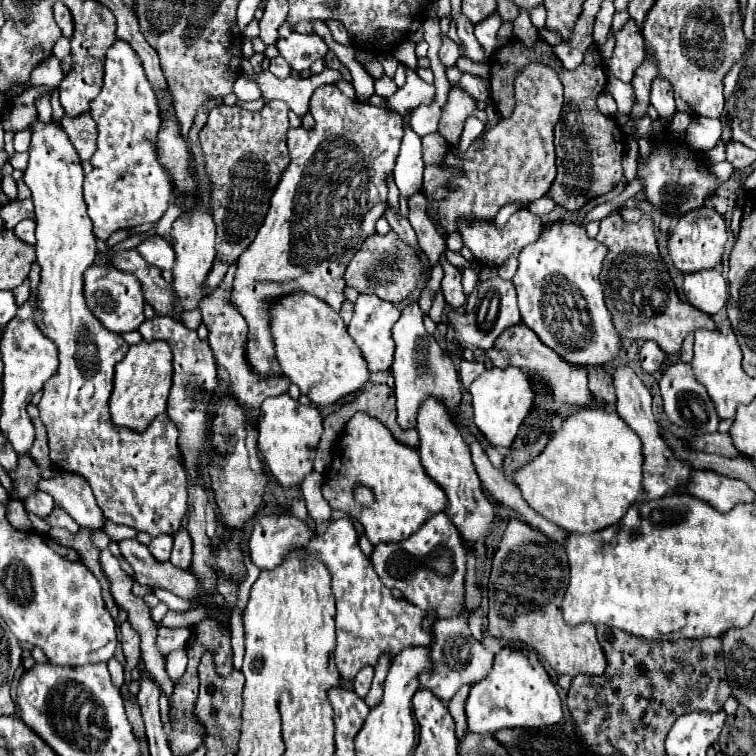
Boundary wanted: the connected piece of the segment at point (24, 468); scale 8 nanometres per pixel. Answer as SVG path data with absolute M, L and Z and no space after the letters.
M29 454L19 458L17 470L11 472L9 476L13 478L13 484L15 484L15 490L17 490L17 494L11 494L13 500L23 500L29 494L37 492L37 484L43 480L41 468L35 464L35 460Z

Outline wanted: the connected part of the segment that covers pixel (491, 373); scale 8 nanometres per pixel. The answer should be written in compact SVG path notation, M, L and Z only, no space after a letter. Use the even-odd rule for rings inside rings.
M489 368L471 384L469 392L473 396L477 428L493 446L509 448L525 418L533 410L533 402L537 396L533 384L529 382L529 376L523 374L519 368Z

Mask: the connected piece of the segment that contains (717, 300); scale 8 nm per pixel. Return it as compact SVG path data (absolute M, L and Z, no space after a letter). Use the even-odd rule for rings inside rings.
M719 268L685 274L683 290L687 302L707 314L717 314L727 304L727 280Z

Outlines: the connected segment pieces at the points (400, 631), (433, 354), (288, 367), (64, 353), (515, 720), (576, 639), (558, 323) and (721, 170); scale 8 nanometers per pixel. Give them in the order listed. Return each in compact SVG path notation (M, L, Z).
M343 516L339 520L329 522L325 532L313 536L305 550L319 558L331 574L331 590L337 602L335 664L343 678L353 680L363 666L375 666L379 654L383 652L395 656L407 646L429 646L429 634L421 628L425 612L407 602L405 598L393 598L391 590L381 582L381 578L377 578L369 556L365 556L359 548L357 530L353 526L351 516Z
M419 302L407 304L407 308L401 312L401 318L393 326L393 340L395 340L395 362L391 366L395 376L395 396L397 396L397 422L401 428L415 426L415 416L419 410L419 404L427 396L435 396L445 402L445 406L455 412L459 400L461 400L461 386L459 376L455 370L455 364L449 356L443 354L437 340L425 330L423 324L425 314L419 308Z
M303 290L297 294L285 294L285 298L277 298L277 302L271 302L269 306L271 316L271 334L275 342L275 356L279 360L279 366L287 378L299 386L301 394L307 394L313 404L327 406L337 402L339 398L347 396L349 392L355 392L363 388L369 380L369 368L359 352L359 348L353 344L347 326L343 324L339 312L329 308L319 298L313 298L313 294L305 294Z
M33 120L29 126L31 144L29 144L29 166L25 170L25 184L31 190L31 198L35 204L35 222L37 222L37 262L41 266L41 282L37 288L37 312L35 322L41 326L43 334L49 336L59 348L59 368L53 378L49 378L43 386L43 398L39 402L39 418L47 428L49 436L49 456L55 466L61 470L69 470L87 478L97 498L99 508L105 518L131 526L135 530L147 532L149 536L159 534L175 534L181 526L181 520L187 512L189 486L187 472L183 468L181 450L177 444L177 428L167 418L167 414L159 414L147 434L133 432L127 428L119 428L109 418L107 400L113 388L113 368L129 350L129 344L121 334L109 332L101 322L89 312L83 300L83 272L97 258L97 238L93 236L93 222L87 216L85 200L83 200L83 168L77 150L73 148L69 136L65 134L59 122L41 122Z
M505 646L493 662L487 678L471 686L467 698L467 730L475 734L493 734L503 728L541 728L557 724L563 718L561 698L549 674L541 666L535 652L527 648Z
M517 518L509 520L507 530L501 538L501 544L493 556L493 570L491 570L489 584L487 584L487 596L489 596L487 632L499 640L519 640L519 642L527 644L541 658L545 658L547 664L557 674L601 676L605 672L607 658L605 658L601 644L597 642L595 626L589 622L579 624L579 626L567 626L567 622L563 620L561 600L567 590L567 582L569 582L569 566L567 566L567 556L565 556L563 544L547 538L543 532L531 528L523 520L517 520Z
M553 222L549 228L543 228L537 242L525 246L519 254L519 270L513 276L513 284L519 296L521 320L541 342L571 364L607 364L617 356L621 346L599 282L605 254L605 246L589 238L585 228L573 222Z
M721 162L721 164L713 164L709 170L713 170L713 176L719 180L719 182L725 182L731 174L733 174L733 166L731 162Z

